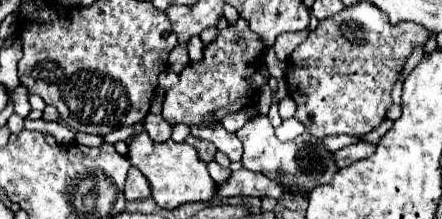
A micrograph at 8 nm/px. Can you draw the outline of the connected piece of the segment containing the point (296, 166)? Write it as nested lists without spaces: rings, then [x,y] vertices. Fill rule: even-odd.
[[[255,116],[253,120],[249,120],[241,130],[237,130],[237,138],[243,142],[243,148],[245,148],[243,160],[241,160],[245,170],[265,174],[271,180],[285,184],[285,188],[301,196],[305,196],[315,186],[329,184],[329,180],[333,180],[333,172],[339,170],[333,164],[333,160],[329,160],[333,152],[323,146],[321,138],[315,138],[313,134],[305,132],[295,142],[281,142],[277,140],[267,116]]]

